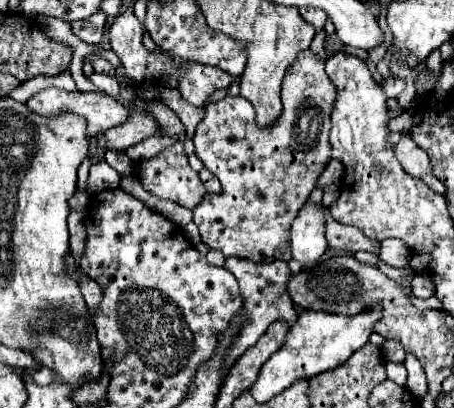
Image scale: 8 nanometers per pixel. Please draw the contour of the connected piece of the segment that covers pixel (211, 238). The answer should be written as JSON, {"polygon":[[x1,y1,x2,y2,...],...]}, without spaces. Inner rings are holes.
{"polygon":[[311,49,303,51,297,61,287,69,283,81,283,113,277,123,269,129,257,129,255,125,255,109,241,95,227,95,221,101,205,105,205,117,197,125,193,143,195,155,203,161,205,169,209,169,221,181,221,193,207,193,197,209,193,209,193,223,199,227,203,243,211,249,221,251,225,257,241,257,257,263,265,261,289,261,289,229,299,209,305,205,309,193,315,189,315,181,325,169,331,157,329,145,329,129,331,129,331,109,335,101,335,89,325,73,325,65,317,59]]}

